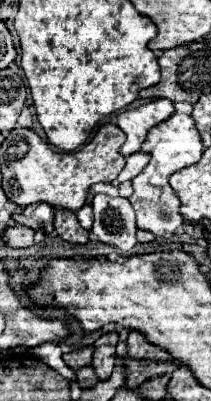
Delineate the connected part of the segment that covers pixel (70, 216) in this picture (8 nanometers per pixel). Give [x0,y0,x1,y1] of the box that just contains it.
[55,208,89,244]

